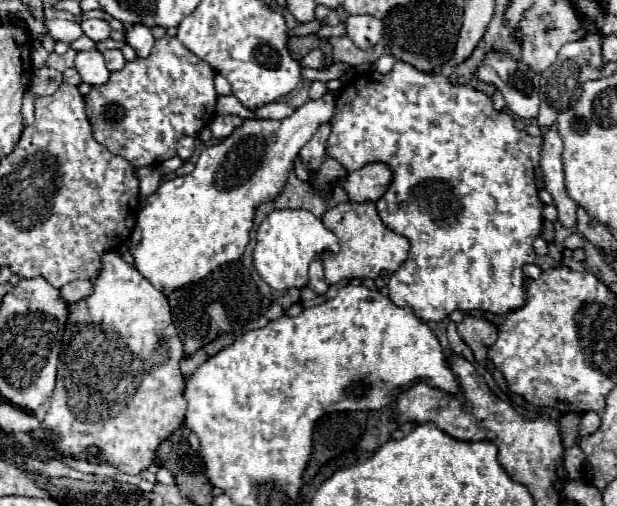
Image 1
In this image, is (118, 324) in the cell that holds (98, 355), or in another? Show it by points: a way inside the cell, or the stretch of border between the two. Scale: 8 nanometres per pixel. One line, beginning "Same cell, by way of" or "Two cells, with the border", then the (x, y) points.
Same cell, by way of (110, 340)

